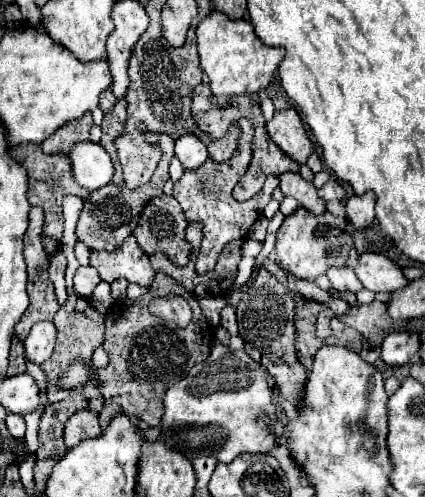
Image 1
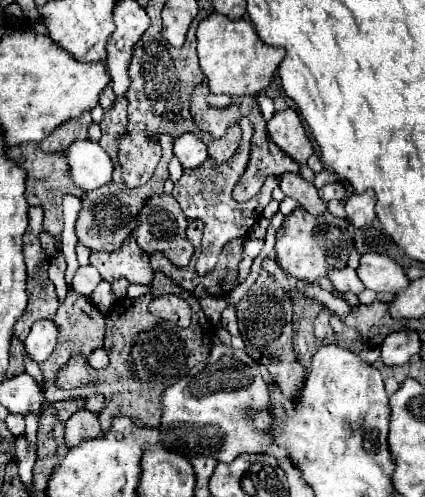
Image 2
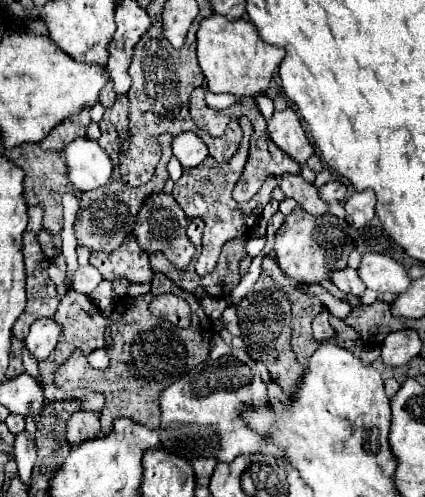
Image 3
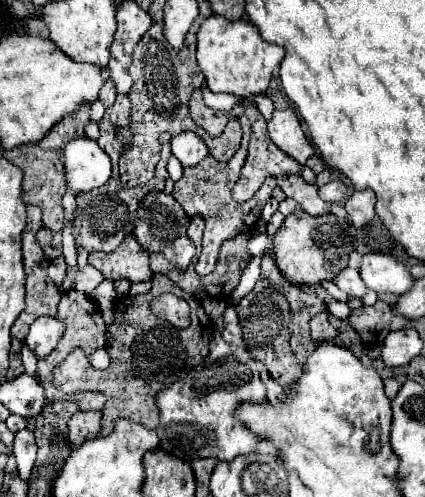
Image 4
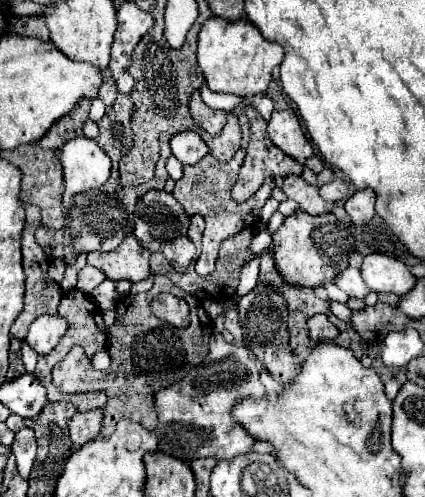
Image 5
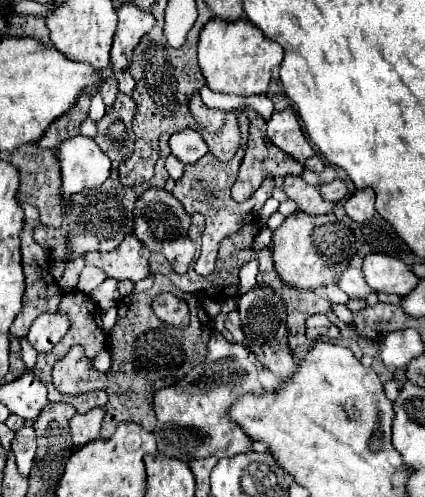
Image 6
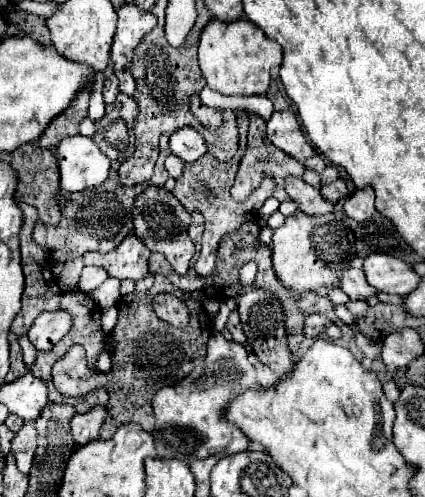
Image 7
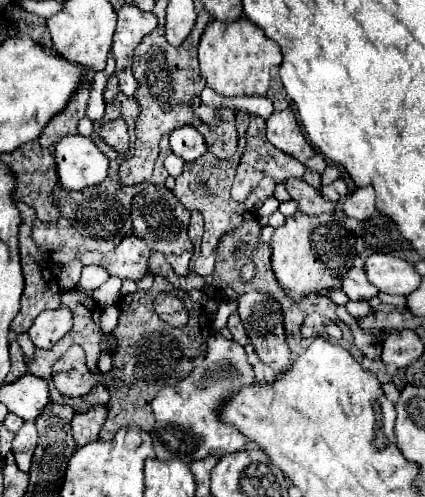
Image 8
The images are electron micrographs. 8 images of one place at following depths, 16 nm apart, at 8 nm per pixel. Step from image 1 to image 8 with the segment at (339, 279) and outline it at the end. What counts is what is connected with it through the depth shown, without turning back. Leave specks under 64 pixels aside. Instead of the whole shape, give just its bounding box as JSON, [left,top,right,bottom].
[340,268,378,300]

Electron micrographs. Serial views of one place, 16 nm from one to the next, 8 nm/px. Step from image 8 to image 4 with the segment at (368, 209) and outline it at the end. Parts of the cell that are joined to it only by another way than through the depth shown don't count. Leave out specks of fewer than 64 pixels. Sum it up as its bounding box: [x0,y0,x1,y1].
[344,190,376,228]

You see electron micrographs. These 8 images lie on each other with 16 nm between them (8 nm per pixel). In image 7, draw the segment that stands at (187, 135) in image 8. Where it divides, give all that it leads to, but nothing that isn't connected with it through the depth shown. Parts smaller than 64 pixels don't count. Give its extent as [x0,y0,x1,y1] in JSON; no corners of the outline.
[170,128,208,164]

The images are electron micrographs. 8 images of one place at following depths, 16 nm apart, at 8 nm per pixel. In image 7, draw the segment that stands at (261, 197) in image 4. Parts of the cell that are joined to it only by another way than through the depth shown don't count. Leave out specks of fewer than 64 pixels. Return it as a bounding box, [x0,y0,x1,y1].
[172,112,264,276]

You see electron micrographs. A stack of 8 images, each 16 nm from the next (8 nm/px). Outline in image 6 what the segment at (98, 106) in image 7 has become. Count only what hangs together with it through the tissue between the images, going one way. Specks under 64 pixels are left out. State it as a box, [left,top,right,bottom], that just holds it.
[90,94,104,122]

